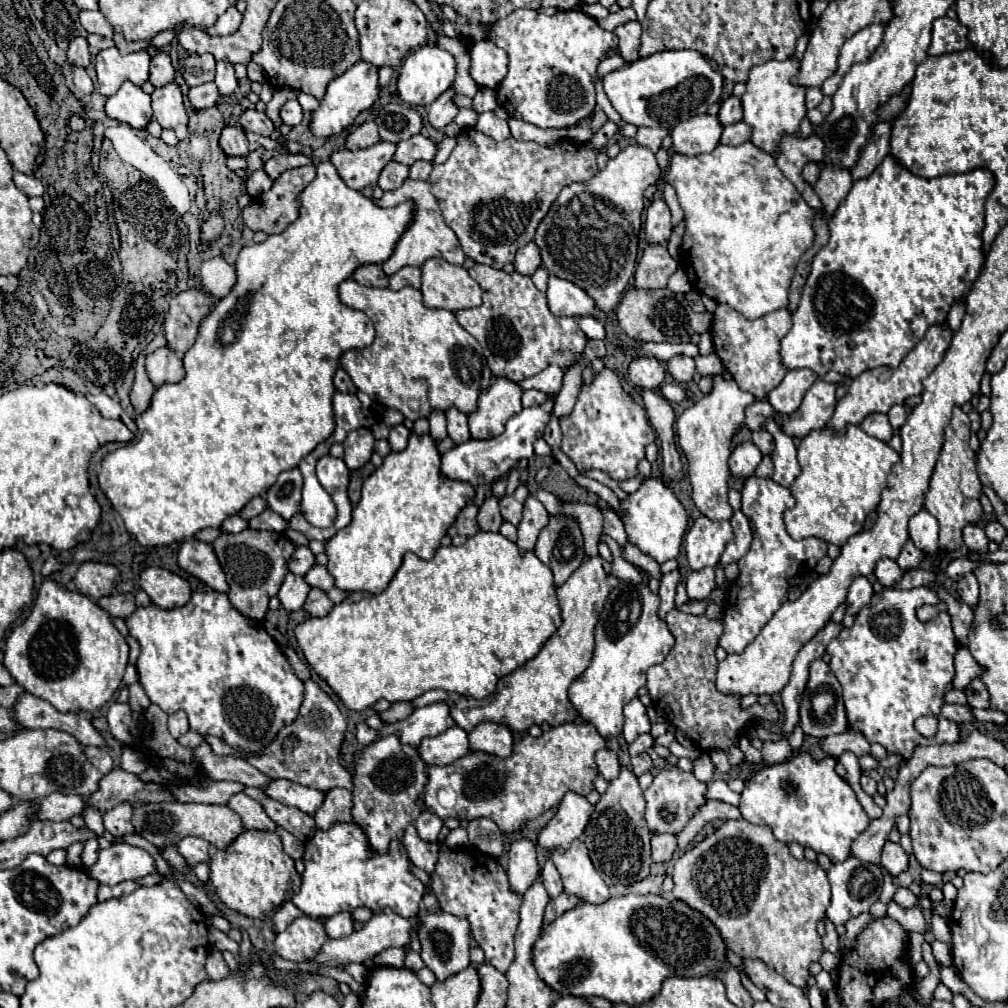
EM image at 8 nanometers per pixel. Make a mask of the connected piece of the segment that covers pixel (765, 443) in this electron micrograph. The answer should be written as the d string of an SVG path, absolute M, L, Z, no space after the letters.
M755 431L753 433L753 443L757 445L757 449L763 455L771 455L773 453L773 437L769 431Z

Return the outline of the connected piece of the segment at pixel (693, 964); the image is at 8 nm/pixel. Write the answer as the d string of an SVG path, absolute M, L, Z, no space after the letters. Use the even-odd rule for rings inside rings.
M629 893L601 905L577 905L543 929L533 947L539 977L559 995L599 995L631 1007L651 1001L667 977L717 975L725 961L727 945L719 937L719 929L687 903L669 903L661 895Z

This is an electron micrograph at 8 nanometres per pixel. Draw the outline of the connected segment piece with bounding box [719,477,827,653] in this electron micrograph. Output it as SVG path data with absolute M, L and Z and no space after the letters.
M749 477L741 489L741 511L747 515L753 531L753 543L749 553L739 561L739 579L729 589L727 609L723 615L725 631L719 645L727 653L743 653L743 649L759 635L773 613L787 601L787 573L799 573L803 565L815 565L823 555L827 555L827 543L819 537L795 541L785 531L783 511L795 505L791 491L773 479Z

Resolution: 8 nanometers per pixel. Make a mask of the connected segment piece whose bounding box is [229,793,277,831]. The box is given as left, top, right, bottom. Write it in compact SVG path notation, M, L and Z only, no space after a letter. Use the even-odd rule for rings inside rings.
M237 793L229 799L229 807L241 817L245 829L259 829L259 831L275 831L275 823L267 817L263 805L259 801L247 797L245 793Z

